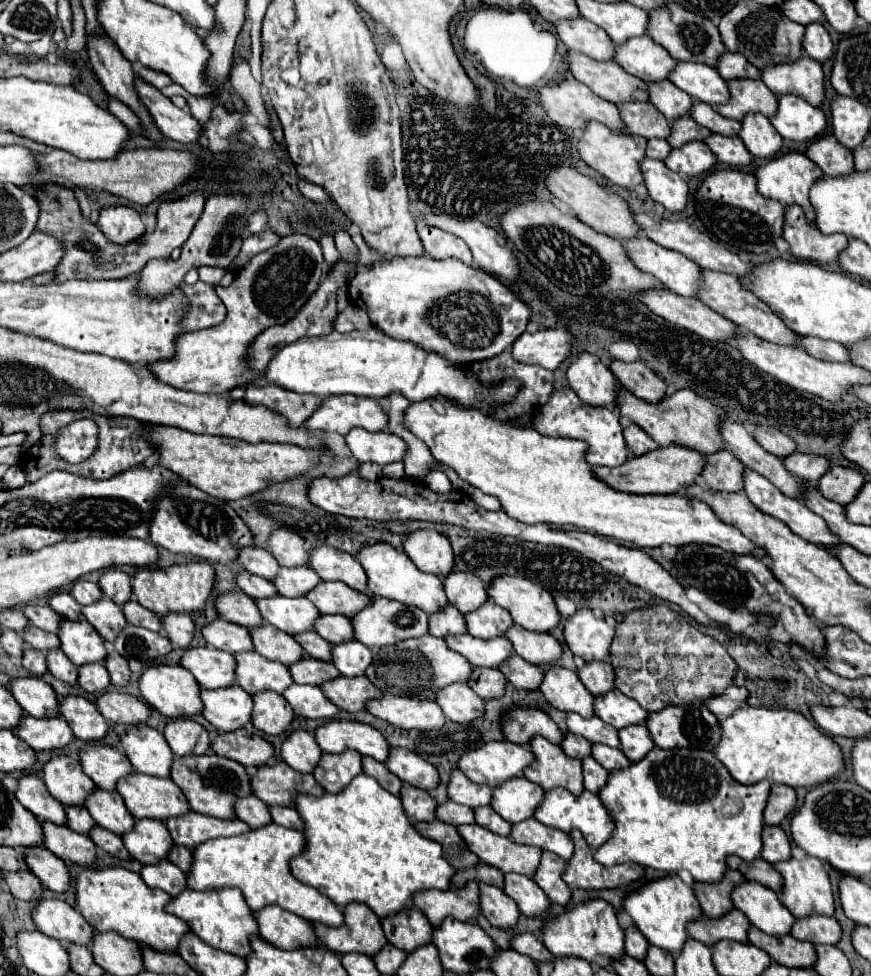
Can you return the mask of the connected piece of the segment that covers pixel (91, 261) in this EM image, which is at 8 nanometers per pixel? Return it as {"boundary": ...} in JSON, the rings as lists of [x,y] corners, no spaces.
{"boundary":[[[52,184],[52,188],[30,188],[30,194],[38,200],[40,206],[36,228],[48,236],[56,236],[64,248],[64,258],[54,270],[54,282],[66,282],[70,278],[122,280],[140,272],[152,258],[170,258],[172,250],[188,240],[204,210],[204,196],[200,190],[194,190],[176,200],[166,200],[158,208],[158,224],[154,232],[146,232],[144,236],[132,240],[132,244],[112,244],[104,232],[100,232],[98,224],[84,218],[76,194],[70,188]]]}

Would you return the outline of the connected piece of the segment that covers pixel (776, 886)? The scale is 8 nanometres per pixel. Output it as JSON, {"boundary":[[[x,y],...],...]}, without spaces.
{"boundary":[[[730,856],[730,858],[728,858],[728,866],[740,870],[740,872],[746,876],[746,880],[760,882],[760,884],[768,886],[770,890],[778,892],[778,894],[782,892],[782,886],[784,886],[782,876],[776,872],[776,868],[774,868],[772,864],[768,864],[768,862],[762,860],[762,858],[754,860],[754,862],[746,862],[746,860],[742,860],[742,858]]]}

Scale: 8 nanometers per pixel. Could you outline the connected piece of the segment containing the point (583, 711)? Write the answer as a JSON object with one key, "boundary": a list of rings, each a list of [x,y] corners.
{"boundary":[[[552,666],[544,674],[540,690],[546,700],[562,712],[576,712],[582,718],[594,716],[594,696],[592,692],[588,692],[588,688],[584,688],[582,680],[572,670]]]}

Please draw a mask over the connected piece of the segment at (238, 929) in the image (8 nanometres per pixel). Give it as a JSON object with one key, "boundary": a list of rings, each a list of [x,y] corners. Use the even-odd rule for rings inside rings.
{"boundary":[[[222,888],[212,892],[184,890],[182,896],[176,896],[168,904],[168,912],[190,922],[192,932],[212,948],[218,948],[222,952],[232,952],[234,956],[240,956],[240,958],[246,958],[252,954],[250,938],[258,936],[260,932],[254,912],[248,908],[248,904],[244,904],[244,894],[238,888]]]}

